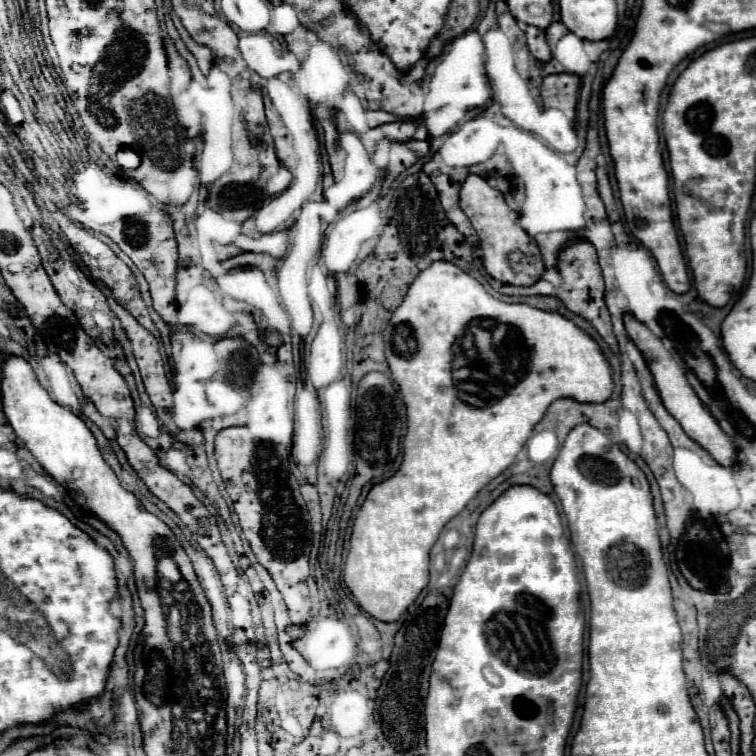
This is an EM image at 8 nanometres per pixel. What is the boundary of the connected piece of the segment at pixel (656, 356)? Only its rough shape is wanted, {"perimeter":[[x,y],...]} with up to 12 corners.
{"perimeter":[[632,314],[628,336],[646,358],[660,398],[718,464],[738,450],[704,408],[680,364]]}

